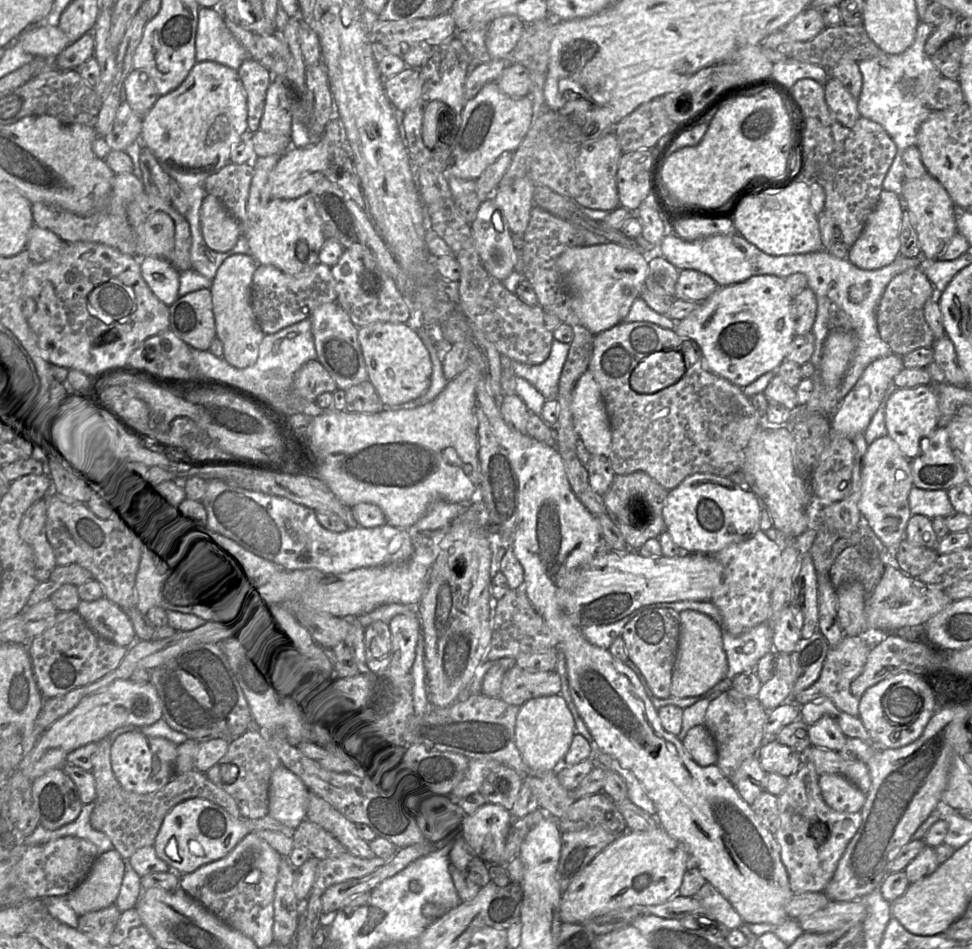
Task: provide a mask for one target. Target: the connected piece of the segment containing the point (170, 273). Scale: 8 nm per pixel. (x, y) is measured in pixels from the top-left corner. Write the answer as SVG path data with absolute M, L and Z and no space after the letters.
M158 257L140 259L141 274L156 297L171 306L178 298L180 272L167 260Z

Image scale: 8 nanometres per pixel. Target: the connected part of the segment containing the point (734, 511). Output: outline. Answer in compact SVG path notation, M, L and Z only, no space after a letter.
M695 473L686 477L677 487L670 490L664 503L662 511L665 522L665 530L668 531L672 537L673 542L684 549L688 553L716 553L729 544L746 541L753 537L755 533L760 530L761 509L756 495L745 487L740 487L728 477L717 476L710 473Z

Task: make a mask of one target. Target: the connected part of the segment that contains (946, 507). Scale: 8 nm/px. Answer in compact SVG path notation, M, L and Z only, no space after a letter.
M913 486L909 492L908 502L912 515L924 515L934 519L956 513L949 501L947 490L925 490Z

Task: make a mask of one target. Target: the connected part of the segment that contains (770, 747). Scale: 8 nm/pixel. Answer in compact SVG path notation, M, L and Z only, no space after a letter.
M768 738L759 748L757 756L766 773L777 773L785 777L795 774L803 761L800 753L775 738Z

